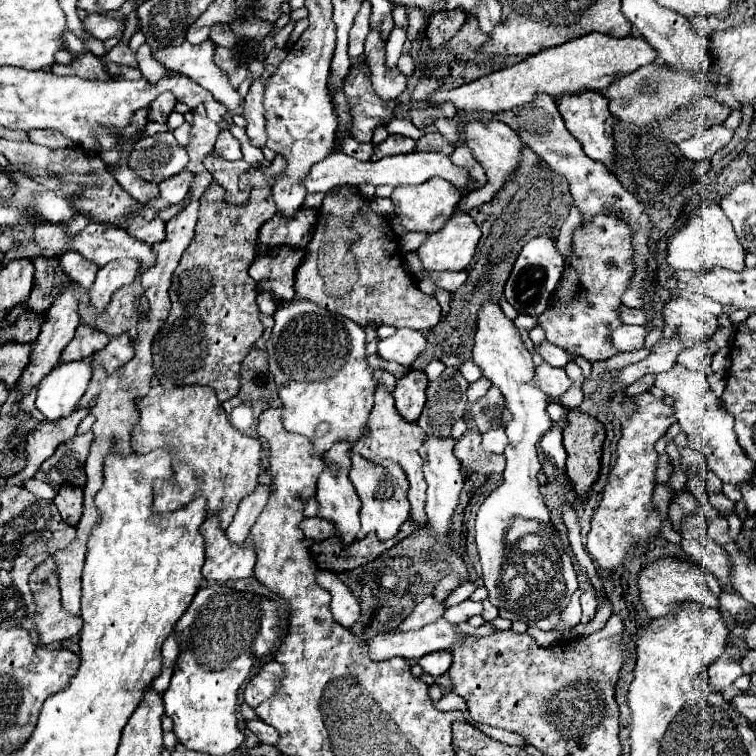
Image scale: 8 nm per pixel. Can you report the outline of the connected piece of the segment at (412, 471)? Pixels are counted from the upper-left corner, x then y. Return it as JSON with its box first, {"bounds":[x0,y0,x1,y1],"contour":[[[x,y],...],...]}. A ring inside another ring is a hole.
{"bounds":[352,387,426,529],"contour":[[[378,387],[376,389],[376,395],[374,395],[374,407],[372,407],[372,413],[368,417],[368,423],[366,423],[366,429],[364,429],[364,435],[360,437],[360,441],[352,447],[352,453],[356,455],[362,455],[364,459],[372,461],[372,463],[382,463],[382,461],[394,461],[402,467],[402,471],[406,473],[406,479],[410,483],[410,489],[408,489],[408,501],[412,505],[412,511],[410,511],[410,519],[418,525],[418,529],[426,529],[426,513],[424,513],[424,499],[426,499],[426,485],[424,485],[424,475],[422,475],[422,465],[424,465],[424,459],[420,455],[420,447],[422,443],[426,441],[426,433],[416,425],[416,423],[408,423],[404,421],[396,407],[394,407],[394,397]]]}

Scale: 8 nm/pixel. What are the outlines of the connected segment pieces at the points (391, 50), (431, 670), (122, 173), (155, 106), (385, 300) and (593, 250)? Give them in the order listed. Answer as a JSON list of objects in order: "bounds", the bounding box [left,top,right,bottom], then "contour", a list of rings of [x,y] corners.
[{"bounds":[386,25,406,67],"contour":[[[394,25],[392,35],[386,39],[386,65],[388,67],[396,67],[396,61],[402,53],[404,41],[406,41],[406,27]]]},{"bounds":[420,651,452,677],"contour":[[[436,651],[436,653],[428,653],[426,657],[420,659],[420,667],[424,669],[424,673],[432,675],[432,677],[440,677],[450,669],[452,663],[452,655],[450,651]]]},{"bounds":[114,165,160,205],"contour":[[[120,165],[120,167],[116,169],[114,177],[116,177],[118,185],[120,185],[124,191],[128,191],[134,199],[138,199],[138,201],[144,203],[144,205],[148,205],[148,201],[156,199],[158,193],[160,193],[158,185],[144,181],[144,179],[138,177],[134,171],[130,171],[126,165]]]},{"bounds":[148,93,178,123],"contour":[[[162,93],[162,95],[156,97],[156,101],[150,105],[148,119],[150,119],[150,121],[158,121],[158,123],[164,123],[176,103],[178,103],[178,101],[176,101],[176,97],[172,97],[172,93]]]},{"bounds":[296,185,440,331],"contour":[[[344,185],[342,189],[328,191],[322,207],[318,209],[318,221],[314,227],[314,237],[306,245],[306,257],[296,269],[296,295],[300,299],[314,301],[316,305],[340,313],[360,327],[380,327],[392,325],[396,329],[410,327],[418,331],[430,331],[440,321],[440,305],[432,295],[424,295],[416,285],[414,279],[402,267],[402,251],[398,245],[398,237],[390,229],[390,223],[372,211],[370,197],[362,195],[356,187]]]},{"bounds":[538,215,636,363],"contour":[[[594,215],[588,223],[580,223],[572,233],[572,251],[566,255],[566,269],[564,277],[560,279],[560,285],[556,287],[556,293],[552,295],[550,307],[538,315],[538,325],[546,333],[546,341],[554,343],[556,347],[562,347],[570,355],[580,355],[588,359],[590,363],[600,359],[610,359],[618,353],[618,349],[612,345],[612,331],[622,325],[620,319],[620,307],[622,307],[622,295],[632,287],[632,277],[636,271],[634,263],[634,233],[632,229],[614,215]]]}]

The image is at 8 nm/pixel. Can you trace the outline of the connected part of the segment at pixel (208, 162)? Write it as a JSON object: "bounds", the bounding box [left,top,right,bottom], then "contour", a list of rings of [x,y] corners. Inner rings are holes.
{"bounds":[204,153,252,205],"contour":[[[210,153],[204,159],[204,165],[212,173],[212,177],[226,189],[226,201],[236,203],[236,205],[246,203],[250,193],[238,189],[238,177],[252,167],[250,163],[246,163],[244,159],[228,161],[228,159],[222,159],[222,157],[216,157],[214,153]]]}

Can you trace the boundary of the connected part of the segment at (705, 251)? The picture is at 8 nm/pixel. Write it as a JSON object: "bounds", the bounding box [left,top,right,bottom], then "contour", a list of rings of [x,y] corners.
{"bounds":[668,205,746,273],"contour":[[[718,205],[702,207],[696,211],[696,217],[686,223],[680,231],[676,231],[668,239],[668,263],[674,271],[696,271],[696,273],[706,273],[716,267],[722,269],[732,269],[740,273],[740,269],[746,269],[744,265],[746,251],[744,247],[736,241],[732,223],[728,217],[724,217],[722,209]]]}

